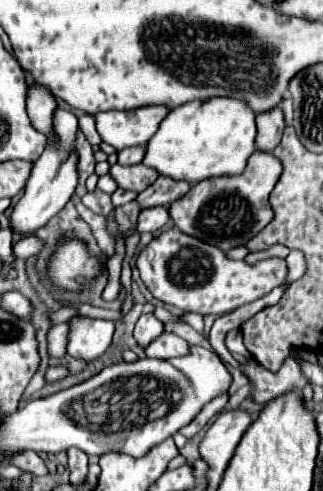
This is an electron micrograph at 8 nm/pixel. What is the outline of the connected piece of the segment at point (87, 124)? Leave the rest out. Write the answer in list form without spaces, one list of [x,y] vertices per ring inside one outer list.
[[[81,115],[81,117],[79,117],[79,129],[83,131],[83,135],[87,137],[87,141],[89,141],[93,147],[97,147],[97,145],[101,143],[101,137],[99,137],[99,133],[97,133],[97,129],[95,129],[95,119],[93,119],[93,115]]]

